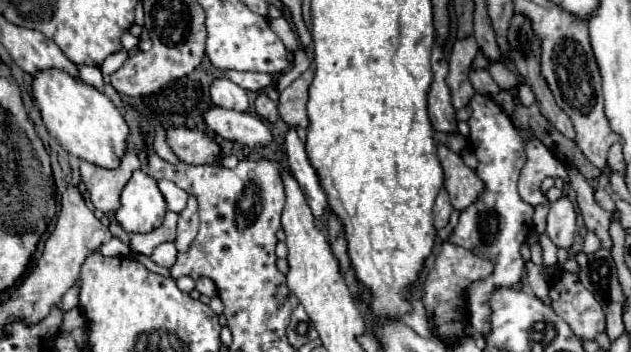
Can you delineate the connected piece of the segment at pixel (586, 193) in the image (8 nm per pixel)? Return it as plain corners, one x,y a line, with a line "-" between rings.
568,167
568,177
570,177
570,185
576,193
576,201
578,201
578,207
580,207
580,213
584,217
584,223
588,229
592,229
600,241
602,241
602,247
604,249
610,249
612,241
610,241
610,235
608,235
608,219
610,219
610,213
604,211
596,201
594,201
594,195
592,195
592,185
584,179
584,175
580,175
580,171
576,167

